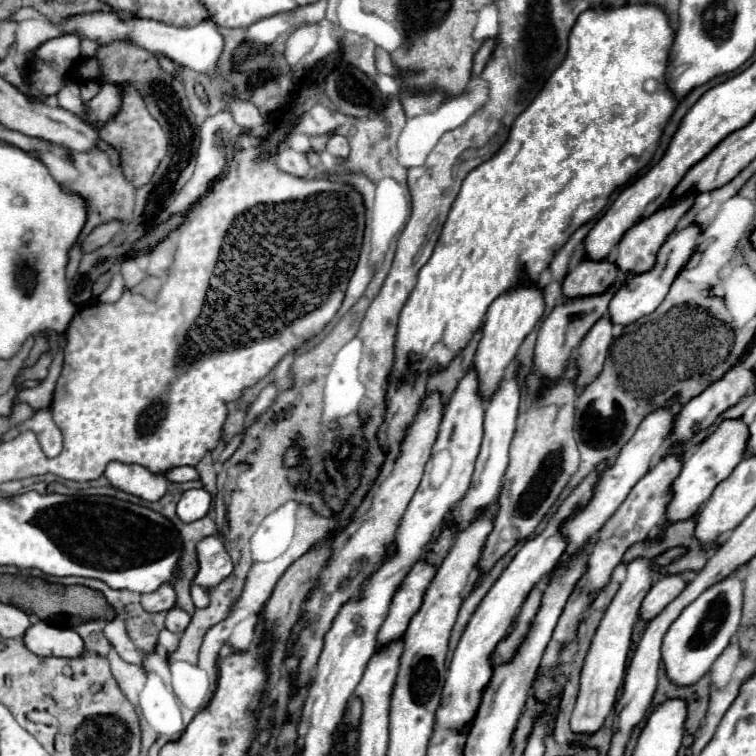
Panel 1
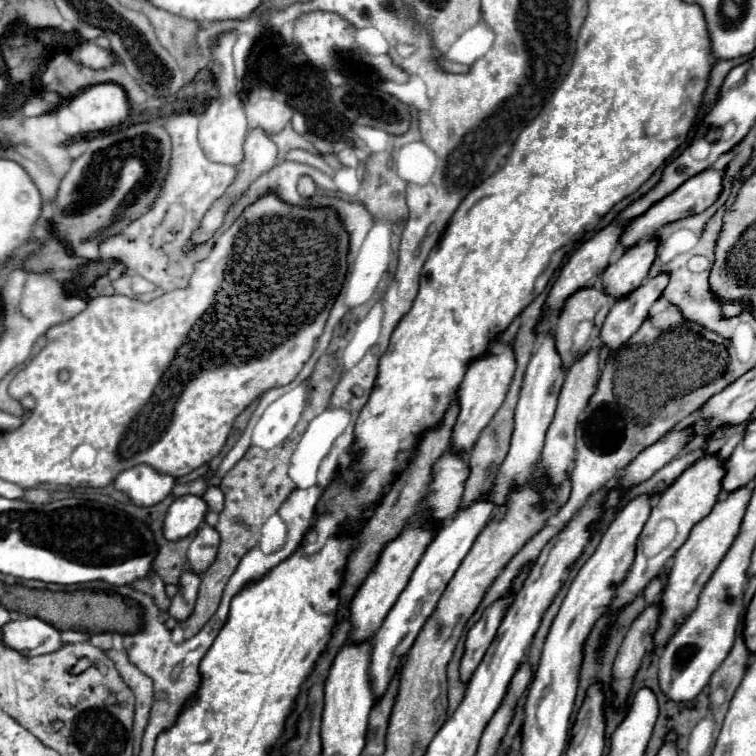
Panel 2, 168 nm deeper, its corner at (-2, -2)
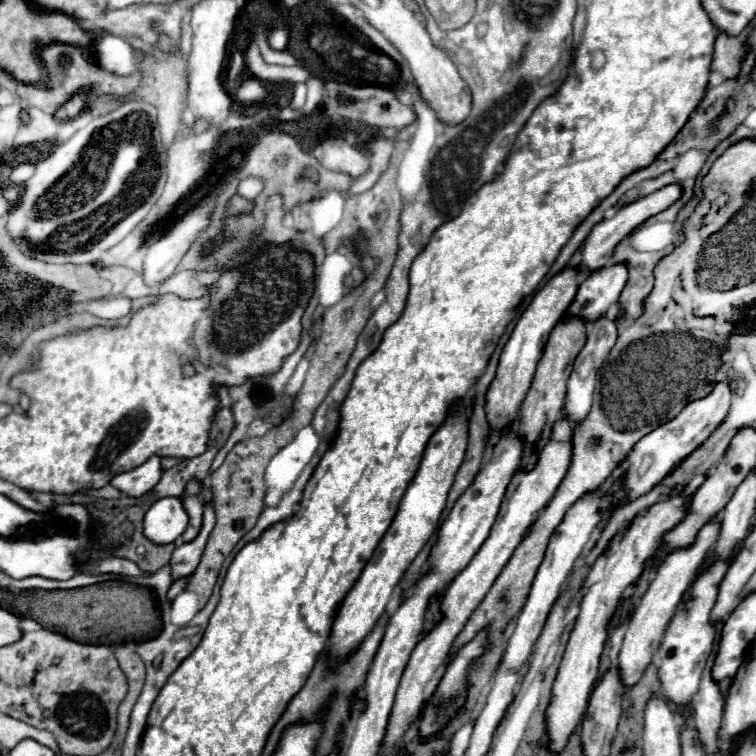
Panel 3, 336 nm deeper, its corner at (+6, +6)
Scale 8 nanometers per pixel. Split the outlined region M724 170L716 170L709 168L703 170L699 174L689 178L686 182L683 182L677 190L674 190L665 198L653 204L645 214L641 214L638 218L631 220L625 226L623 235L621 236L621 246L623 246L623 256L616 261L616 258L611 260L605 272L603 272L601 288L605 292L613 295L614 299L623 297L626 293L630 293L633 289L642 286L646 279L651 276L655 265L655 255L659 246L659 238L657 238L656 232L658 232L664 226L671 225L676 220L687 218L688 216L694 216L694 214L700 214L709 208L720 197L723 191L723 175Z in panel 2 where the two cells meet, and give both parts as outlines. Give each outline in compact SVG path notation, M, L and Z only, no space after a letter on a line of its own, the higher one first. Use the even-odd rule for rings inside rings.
M709 168L703 170L699 174L689 178L686 182L683 182L677 190L674 190L665 198L653 204L645 214L641 214L638 218L631 220L625 226L623 235L621 236L621 246L623 248L629 248L636 244L641 244L642 241L647 241L648 238L653 237L664 226L671 225L676 220L687 218L688 216L694 216L694 214L700 214L709 208L720 197L723 191L723 175L724 170L716 170Z
M654 235L641 244L623 248L623 256L617 262L616 258L611 260L603 272L601 288L618 299L642 286L653 272L649 270L655 268L659 242L657 235Z

